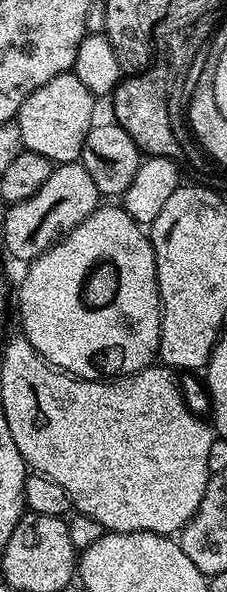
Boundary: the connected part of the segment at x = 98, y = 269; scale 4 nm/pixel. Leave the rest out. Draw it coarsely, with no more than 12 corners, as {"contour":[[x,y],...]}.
{"contour":[[123,206],[27,264],[20,327],[50,366],[153,366],[160,290]]}

